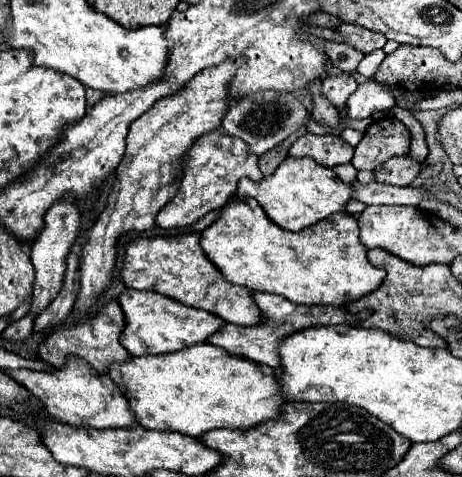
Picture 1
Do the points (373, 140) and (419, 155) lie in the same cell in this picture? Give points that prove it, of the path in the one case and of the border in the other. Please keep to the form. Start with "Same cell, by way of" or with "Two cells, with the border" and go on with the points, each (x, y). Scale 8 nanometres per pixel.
Two cells, with the border (389, 116), (401, 121), (410, 131), (411, 143), (407, 156)

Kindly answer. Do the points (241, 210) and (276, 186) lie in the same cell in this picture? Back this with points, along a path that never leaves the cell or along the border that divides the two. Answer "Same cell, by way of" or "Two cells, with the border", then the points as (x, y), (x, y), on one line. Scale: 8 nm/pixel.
Two cells, with the border (235, 198), (256, 200), (264, 210), (264, 213), (278, 227), (293, 232), (311, 227), (318, 221), (331, 218), (333, 214), (345, 212)

